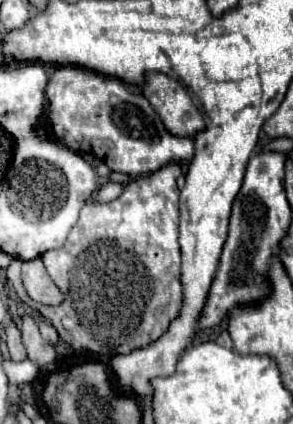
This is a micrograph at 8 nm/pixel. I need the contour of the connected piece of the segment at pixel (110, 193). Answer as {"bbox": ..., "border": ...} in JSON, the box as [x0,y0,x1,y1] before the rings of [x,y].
{"bbox":[97,182,123,202],"border":[[[107,182],[107,184],[103,184],[103,186],[99,188],[99,192],[97,192],[97,202],[111,202],[111,200],[115,200],[115,198],[121,194],[121,190],[123,190],[121,184]]]}

